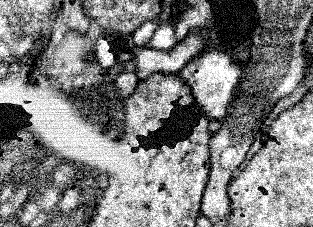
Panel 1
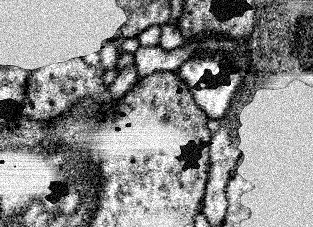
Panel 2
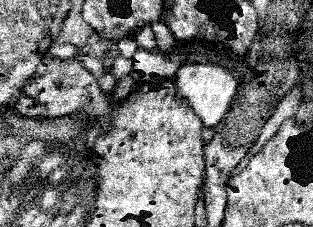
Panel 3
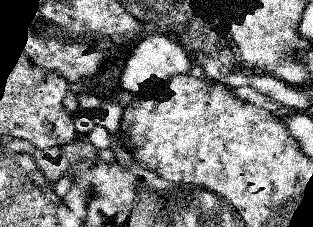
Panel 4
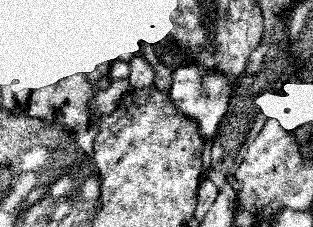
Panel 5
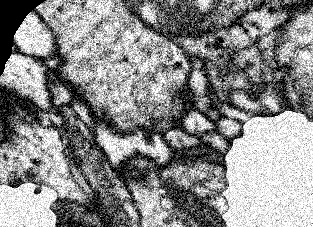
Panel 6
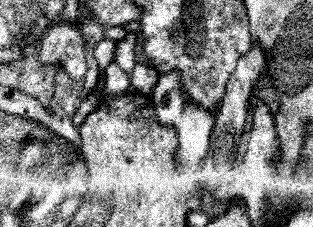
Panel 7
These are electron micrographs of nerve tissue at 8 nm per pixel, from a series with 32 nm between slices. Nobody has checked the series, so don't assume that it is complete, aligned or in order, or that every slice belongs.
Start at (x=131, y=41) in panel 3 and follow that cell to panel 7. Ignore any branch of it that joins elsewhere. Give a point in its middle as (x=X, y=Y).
(x=106, y=51)

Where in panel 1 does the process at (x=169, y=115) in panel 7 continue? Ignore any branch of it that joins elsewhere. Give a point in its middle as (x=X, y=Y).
(x=213, y=77)

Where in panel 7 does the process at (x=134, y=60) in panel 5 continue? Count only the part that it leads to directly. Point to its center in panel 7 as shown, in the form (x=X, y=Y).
(x=117, y=81)

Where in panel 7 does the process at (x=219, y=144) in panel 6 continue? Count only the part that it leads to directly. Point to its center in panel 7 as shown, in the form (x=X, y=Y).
(x=126, y=48)

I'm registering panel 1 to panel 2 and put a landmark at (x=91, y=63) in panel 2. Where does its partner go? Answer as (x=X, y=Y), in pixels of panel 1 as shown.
(x=89, y=65)

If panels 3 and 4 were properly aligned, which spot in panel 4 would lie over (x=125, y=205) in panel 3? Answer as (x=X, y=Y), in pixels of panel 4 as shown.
(x=234, y=169)

